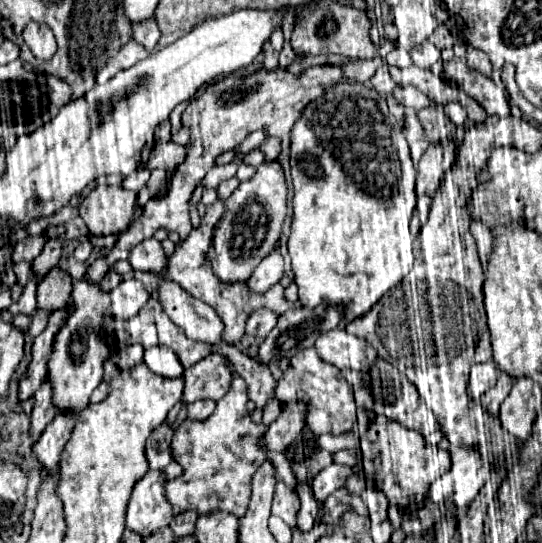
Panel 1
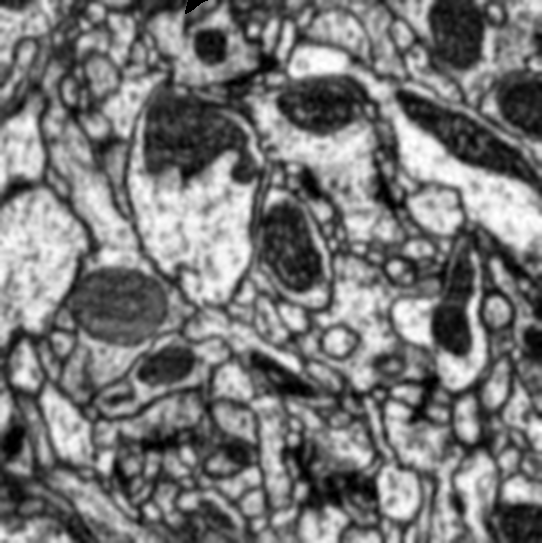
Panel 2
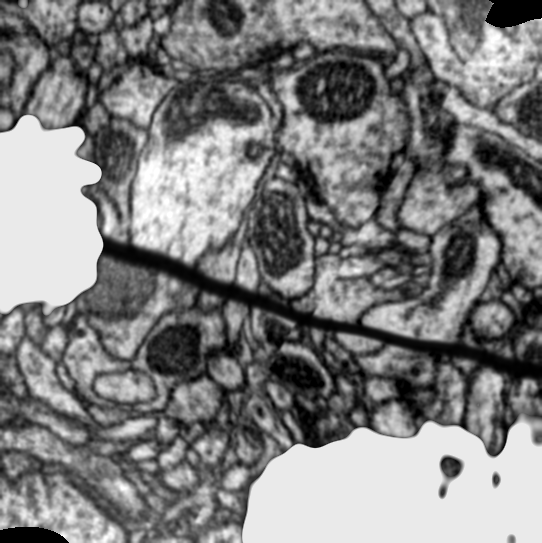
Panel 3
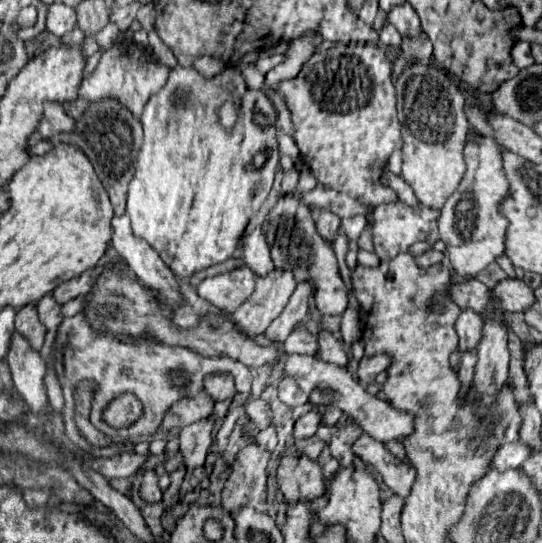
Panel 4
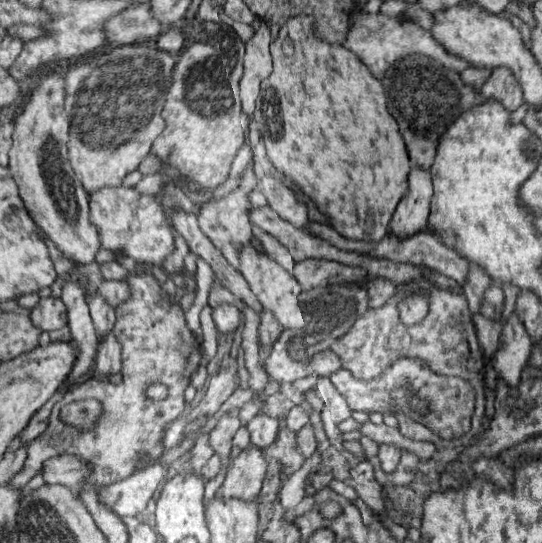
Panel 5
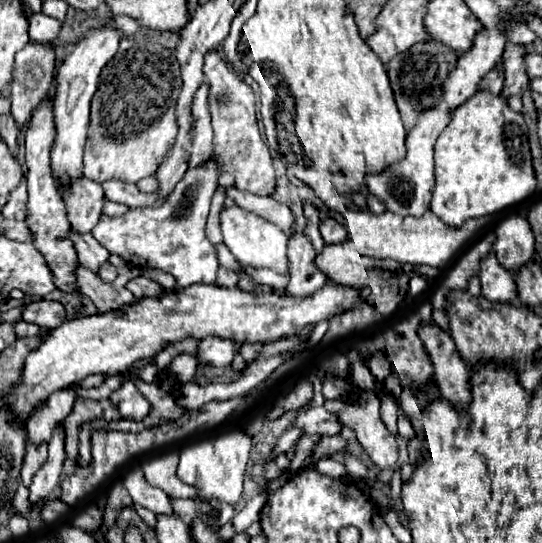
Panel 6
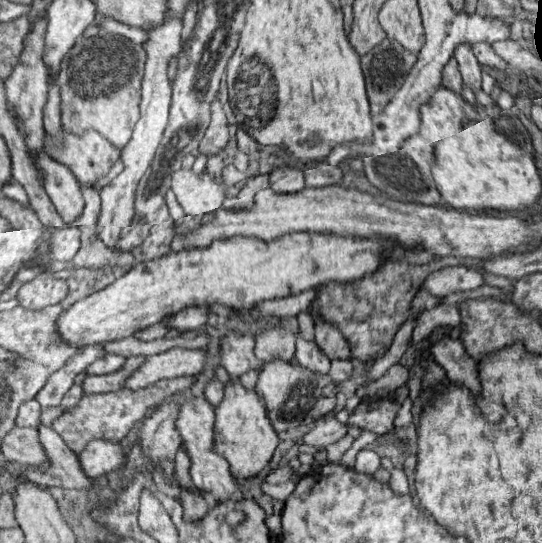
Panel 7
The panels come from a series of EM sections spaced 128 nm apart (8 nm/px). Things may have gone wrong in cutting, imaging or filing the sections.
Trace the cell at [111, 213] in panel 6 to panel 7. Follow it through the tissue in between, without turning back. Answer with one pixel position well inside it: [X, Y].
[91, 209]

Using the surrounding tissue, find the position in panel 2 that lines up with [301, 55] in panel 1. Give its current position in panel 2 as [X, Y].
[237, 81]

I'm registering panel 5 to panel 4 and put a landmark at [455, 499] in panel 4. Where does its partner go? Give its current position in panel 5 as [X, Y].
[88, 512]

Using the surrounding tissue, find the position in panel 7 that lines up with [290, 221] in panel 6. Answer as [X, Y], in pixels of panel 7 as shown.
[239, 184]

